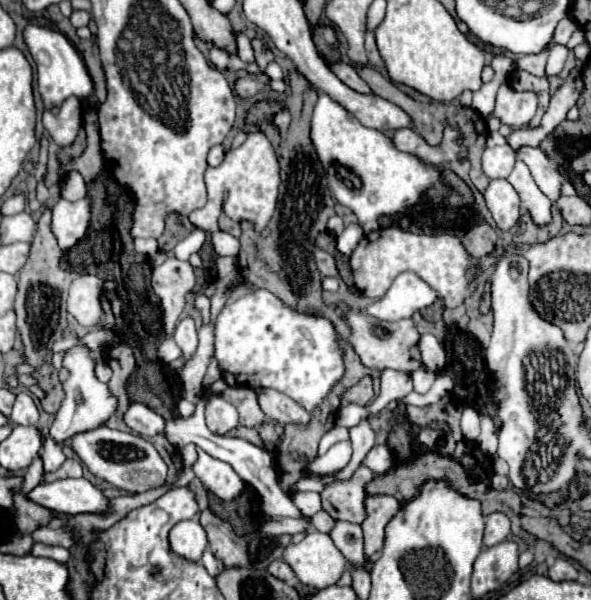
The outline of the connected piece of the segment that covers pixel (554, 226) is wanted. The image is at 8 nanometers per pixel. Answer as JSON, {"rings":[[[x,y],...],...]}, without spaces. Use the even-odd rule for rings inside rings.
{"rings":[[[553,205],[553,223],[545,225],[545,227],[537,227],[531,217],[527,213],[523,213],[521,221],[519,221],[519,229],[513,235],[513,243],[515,245],[537,245],[537,243],[545,243],[551,237],[555,237],[561,231],[561,213],[559,209]]]}

